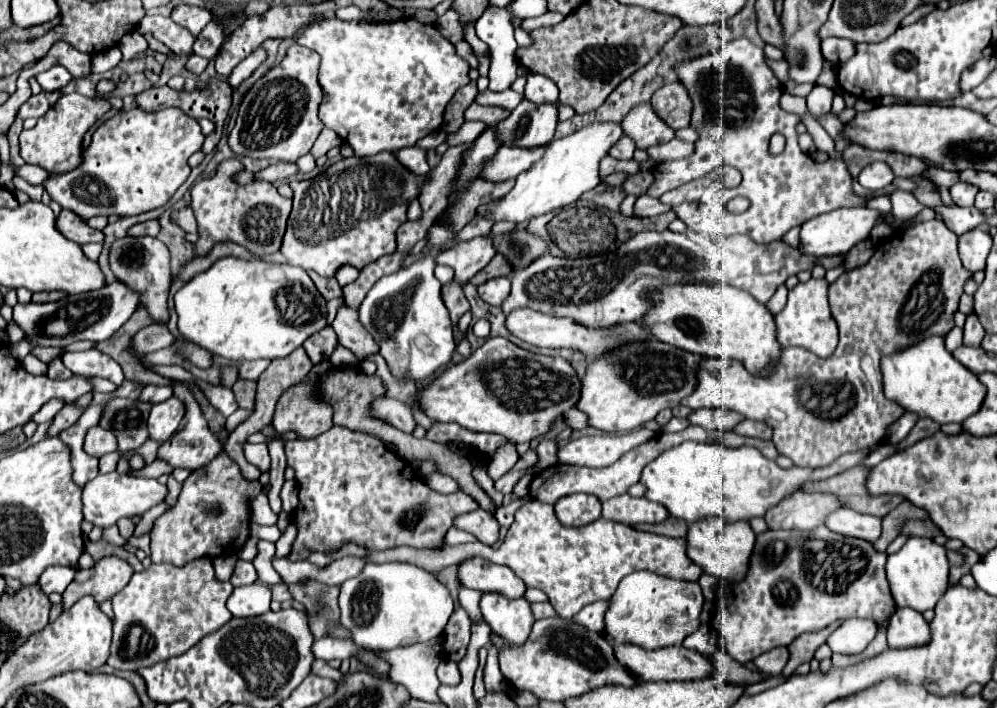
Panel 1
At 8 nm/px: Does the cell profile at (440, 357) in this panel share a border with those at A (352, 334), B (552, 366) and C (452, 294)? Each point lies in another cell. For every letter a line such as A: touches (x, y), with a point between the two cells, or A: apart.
A: touches (368, 331)
B: touches (437, 373)
C: touches (445, 305)

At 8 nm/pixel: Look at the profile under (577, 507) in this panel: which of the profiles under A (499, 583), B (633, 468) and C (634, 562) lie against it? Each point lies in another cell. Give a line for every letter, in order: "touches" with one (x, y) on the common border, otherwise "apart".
A: apart
B: touches (580, 492)
C: touches (569, 525)

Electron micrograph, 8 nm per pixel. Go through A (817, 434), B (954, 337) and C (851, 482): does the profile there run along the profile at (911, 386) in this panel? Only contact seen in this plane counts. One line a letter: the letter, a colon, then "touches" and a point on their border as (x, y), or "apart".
A: touches (883, 387)
B: touches (945, 347)
C: apart

